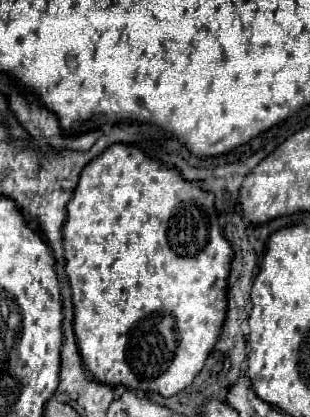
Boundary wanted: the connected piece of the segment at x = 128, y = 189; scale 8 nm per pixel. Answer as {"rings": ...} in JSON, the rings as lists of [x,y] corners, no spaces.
{"rings":[[[113,144],[101,156],[97,156],[85,170],[81,172],[81,180],[73,198],[67,206],[67,222],[63,226],[63,248],[67,260],[67,276],[73,290],[73,304],[75,304],[75,336],[79,354],[83,360],[85,370],[93,380],[105,382],[109,386],[125,386],[125,388],[139,388],[139,390],[153,390],[163,396],[173,396],[191,386],[193,378],[205,364],[205,358],[213,350],[219,340],[225,314],[227,314],[227,284],[229,274],[233,270],[233,248],[225,238],[219,226],[219,212],[215,208],[215,196],[209,190],[203,190],[201,182],[191,182],[181,176],[179,170],[169,168],[167,164],[149,158],[137,144]]]}

